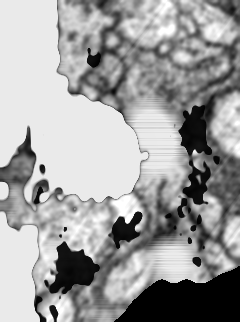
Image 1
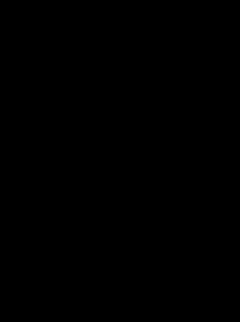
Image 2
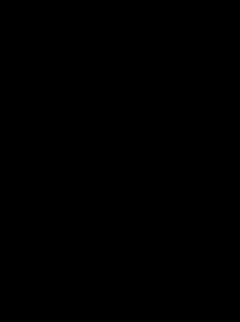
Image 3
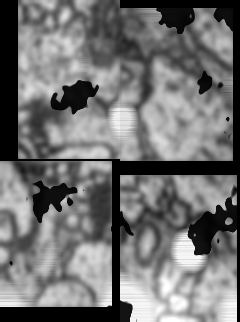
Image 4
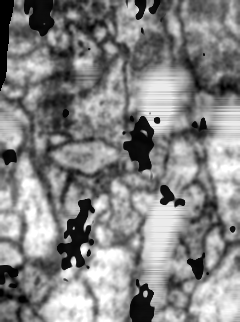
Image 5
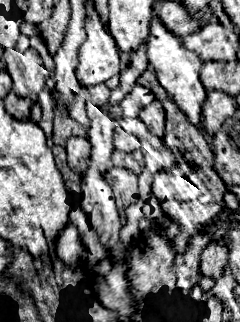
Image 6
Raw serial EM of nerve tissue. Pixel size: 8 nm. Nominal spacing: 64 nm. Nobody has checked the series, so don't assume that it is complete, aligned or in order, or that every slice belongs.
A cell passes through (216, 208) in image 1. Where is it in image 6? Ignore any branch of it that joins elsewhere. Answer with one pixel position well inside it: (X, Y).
(231, 76)

